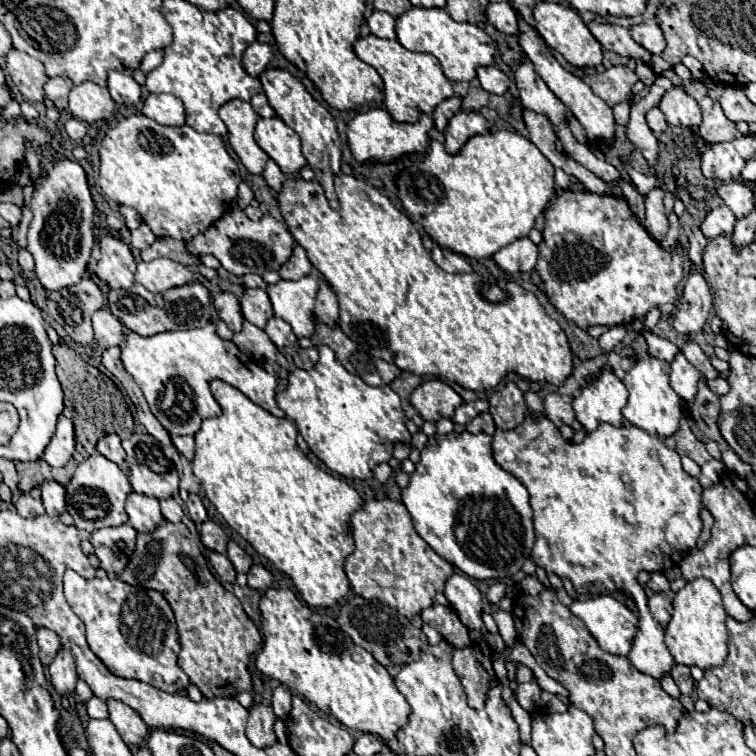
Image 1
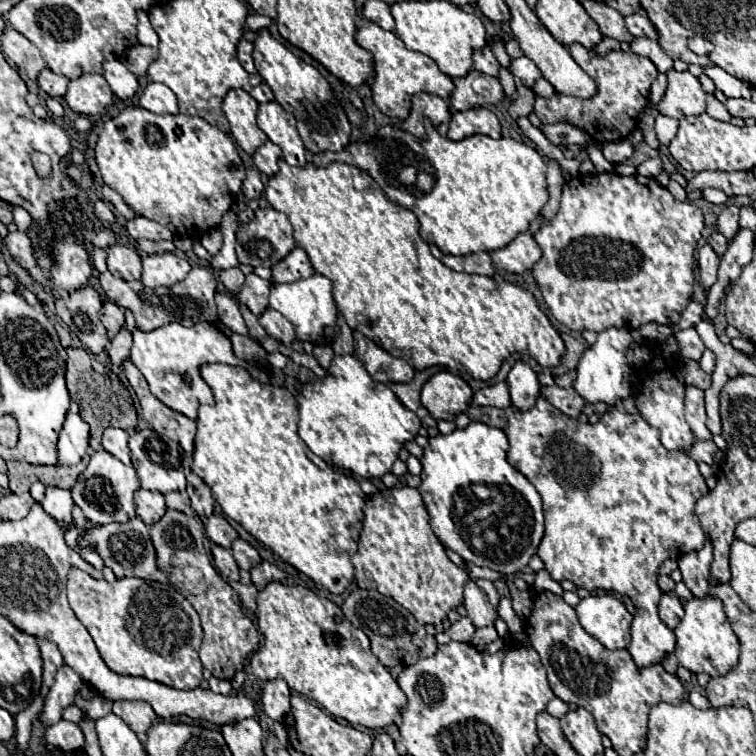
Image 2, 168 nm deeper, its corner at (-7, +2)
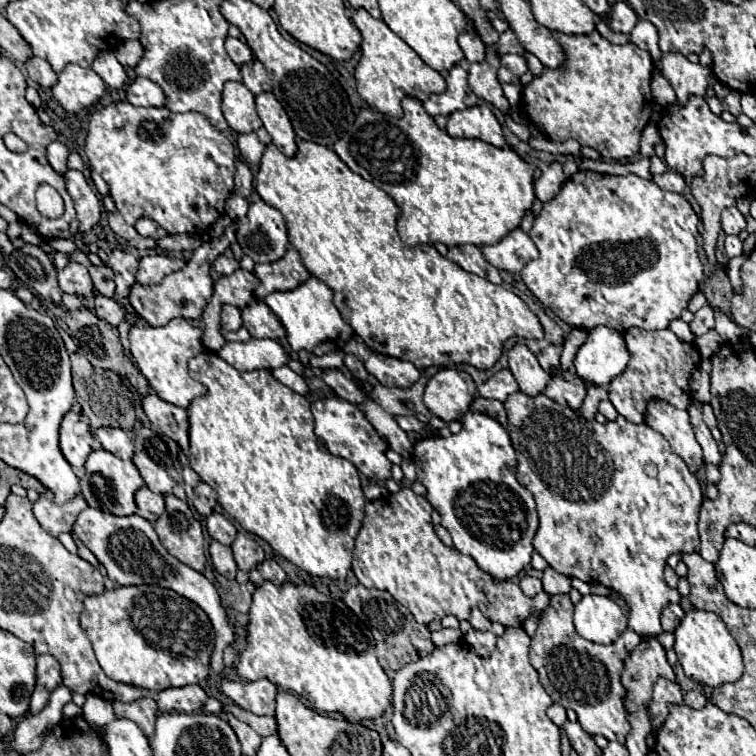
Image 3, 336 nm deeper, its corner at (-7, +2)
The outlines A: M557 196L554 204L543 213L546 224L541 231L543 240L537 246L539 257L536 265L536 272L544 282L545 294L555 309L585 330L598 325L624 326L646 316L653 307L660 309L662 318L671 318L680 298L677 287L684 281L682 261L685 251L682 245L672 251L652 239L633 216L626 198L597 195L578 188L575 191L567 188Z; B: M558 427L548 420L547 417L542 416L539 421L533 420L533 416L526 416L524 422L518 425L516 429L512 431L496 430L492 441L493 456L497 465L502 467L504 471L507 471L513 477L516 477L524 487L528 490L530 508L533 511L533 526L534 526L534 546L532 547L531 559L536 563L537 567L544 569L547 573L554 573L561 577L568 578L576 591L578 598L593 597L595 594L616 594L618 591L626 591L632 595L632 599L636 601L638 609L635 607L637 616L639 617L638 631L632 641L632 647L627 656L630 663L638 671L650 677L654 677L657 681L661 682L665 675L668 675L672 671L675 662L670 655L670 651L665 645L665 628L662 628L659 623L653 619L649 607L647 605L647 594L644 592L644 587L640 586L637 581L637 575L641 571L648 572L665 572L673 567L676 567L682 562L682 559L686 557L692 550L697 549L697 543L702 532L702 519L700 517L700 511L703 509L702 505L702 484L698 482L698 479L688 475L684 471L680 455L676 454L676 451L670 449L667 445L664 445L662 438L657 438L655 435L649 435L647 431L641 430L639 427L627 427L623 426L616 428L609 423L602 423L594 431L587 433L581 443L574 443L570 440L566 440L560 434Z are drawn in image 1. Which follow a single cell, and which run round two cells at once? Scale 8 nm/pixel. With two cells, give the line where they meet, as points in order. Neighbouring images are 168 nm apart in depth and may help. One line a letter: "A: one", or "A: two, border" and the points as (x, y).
A: one
B: one

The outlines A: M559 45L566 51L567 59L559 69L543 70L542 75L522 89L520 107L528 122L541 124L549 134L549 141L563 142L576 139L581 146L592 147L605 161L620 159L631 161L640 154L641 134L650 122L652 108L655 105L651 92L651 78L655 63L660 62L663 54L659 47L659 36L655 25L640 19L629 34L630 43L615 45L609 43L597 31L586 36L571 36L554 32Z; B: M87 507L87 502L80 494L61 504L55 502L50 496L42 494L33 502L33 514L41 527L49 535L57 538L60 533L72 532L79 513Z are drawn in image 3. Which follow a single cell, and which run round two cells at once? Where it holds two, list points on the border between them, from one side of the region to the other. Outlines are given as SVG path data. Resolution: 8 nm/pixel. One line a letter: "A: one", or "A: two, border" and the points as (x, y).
A: two, border (630, 42), (646, 50), (655, 62)
B: one

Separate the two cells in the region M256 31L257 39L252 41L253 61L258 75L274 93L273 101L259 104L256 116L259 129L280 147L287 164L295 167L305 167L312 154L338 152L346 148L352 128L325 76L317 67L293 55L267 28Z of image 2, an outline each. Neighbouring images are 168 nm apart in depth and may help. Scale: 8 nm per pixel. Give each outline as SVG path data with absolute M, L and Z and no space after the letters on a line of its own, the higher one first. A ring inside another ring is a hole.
M267 28L258 29L253 42L253 61L258 75L273 90L274 100L287 112L292 112L296 127L309 155L338 152L350 143L352 128L341 103L334 97L332 87L317 67L305 63L277 41Z
M273 100L259 104L256 119L259 129L267 135L268 140L280 147L287 164L295 167L307 165L310 155L303 145L292 112L287 112L277 100Z

